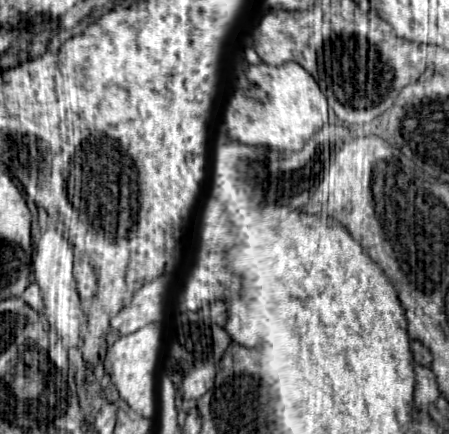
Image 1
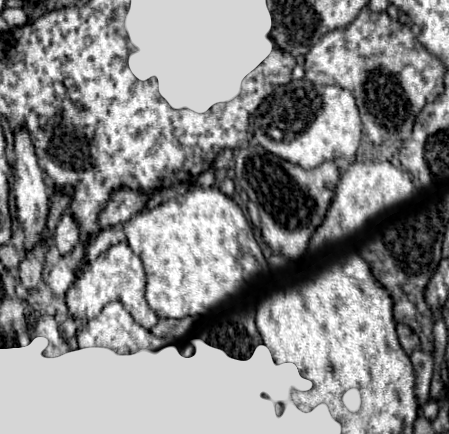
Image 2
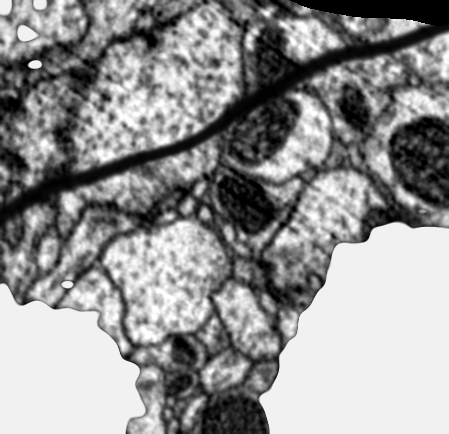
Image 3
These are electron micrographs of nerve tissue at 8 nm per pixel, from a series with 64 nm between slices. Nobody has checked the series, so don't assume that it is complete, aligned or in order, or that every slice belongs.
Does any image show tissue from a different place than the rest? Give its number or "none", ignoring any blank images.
none

